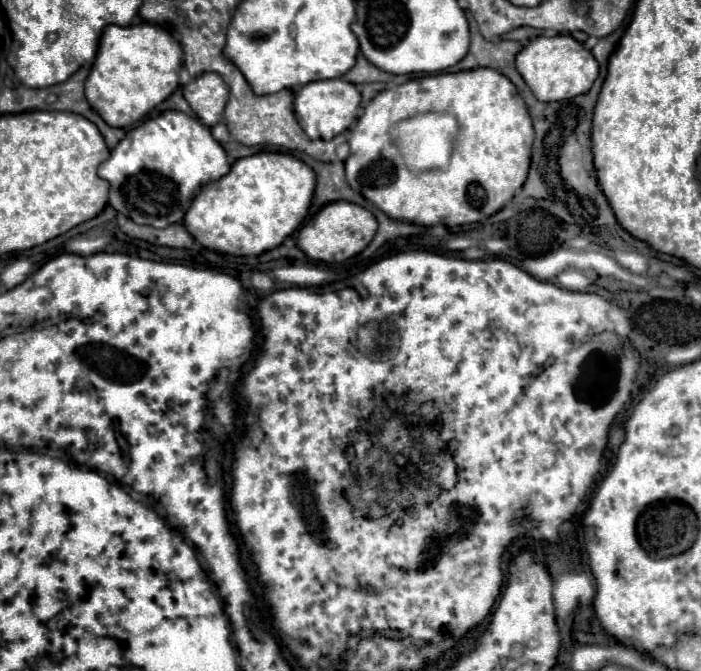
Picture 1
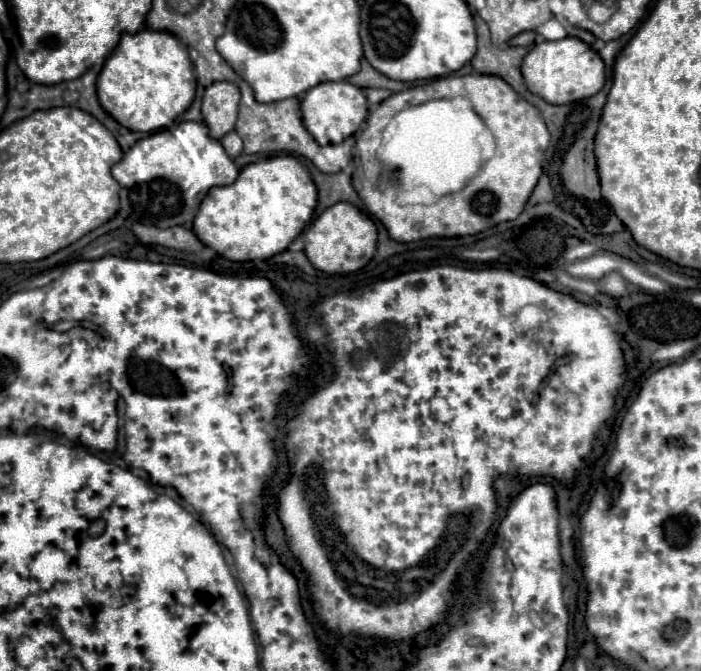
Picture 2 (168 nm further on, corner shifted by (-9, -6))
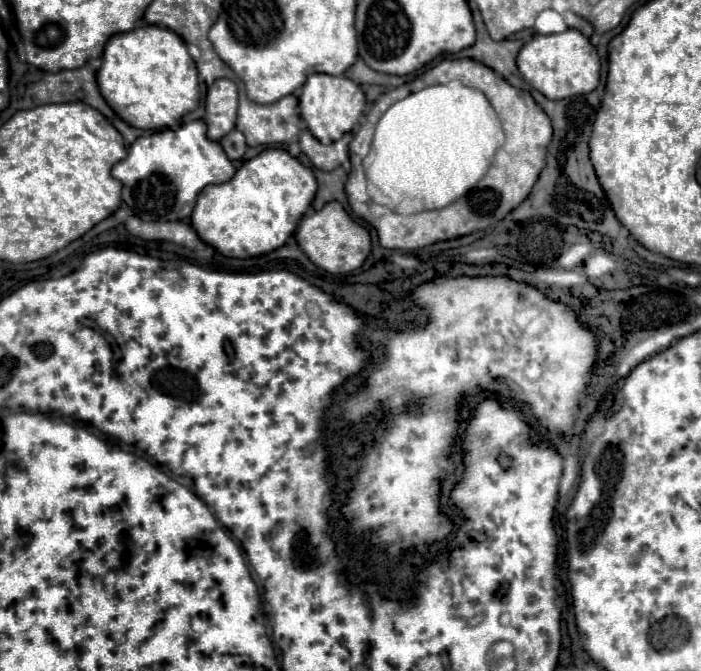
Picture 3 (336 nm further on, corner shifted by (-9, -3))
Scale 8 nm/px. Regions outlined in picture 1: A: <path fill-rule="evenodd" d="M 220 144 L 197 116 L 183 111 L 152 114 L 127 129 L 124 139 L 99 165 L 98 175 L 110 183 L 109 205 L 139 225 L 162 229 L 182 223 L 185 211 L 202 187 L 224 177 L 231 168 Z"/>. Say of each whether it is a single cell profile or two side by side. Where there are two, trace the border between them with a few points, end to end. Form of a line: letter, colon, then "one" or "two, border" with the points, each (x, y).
A: one

